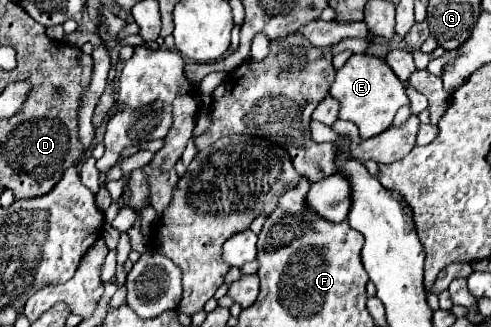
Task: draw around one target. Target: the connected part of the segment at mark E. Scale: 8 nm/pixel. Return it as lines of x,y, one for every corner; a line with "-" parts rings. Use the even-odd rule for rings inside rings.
352,55
342,69
336,71
336,79
330,87
330,95
340,103
340,119
348,119
358,125
360,137
368,139
392,125
396,111
404,105
410,105
406,95
406,85
396,77
388,63
374,55

